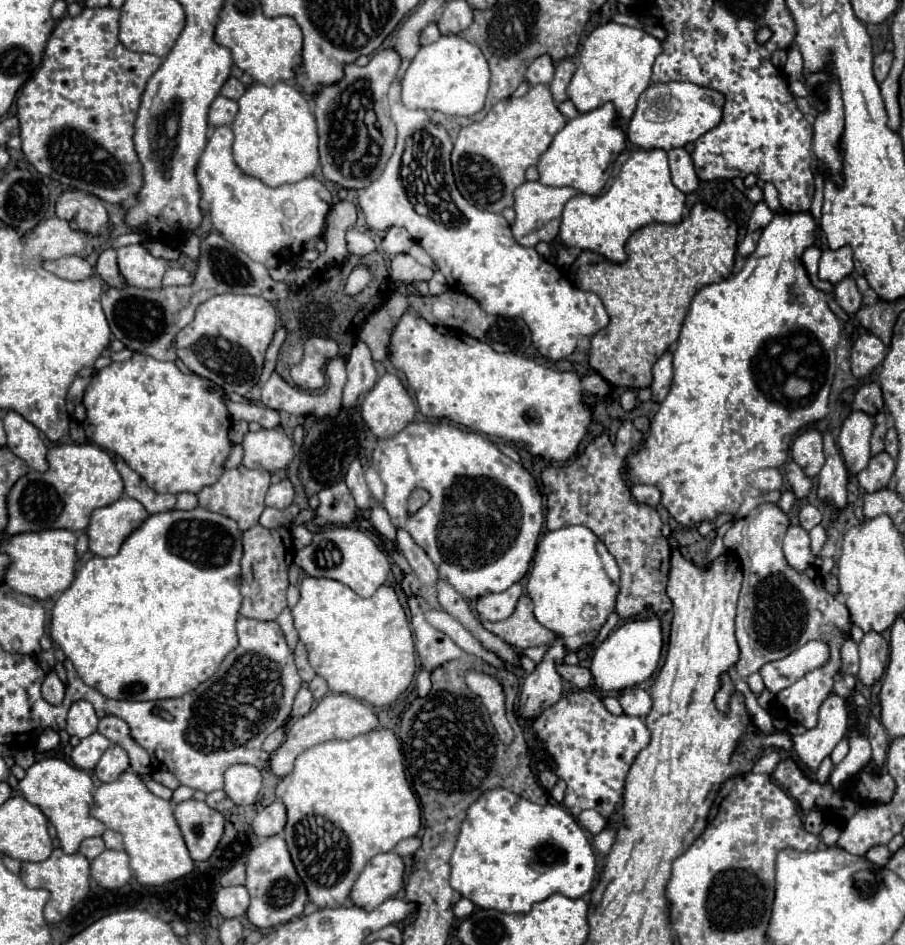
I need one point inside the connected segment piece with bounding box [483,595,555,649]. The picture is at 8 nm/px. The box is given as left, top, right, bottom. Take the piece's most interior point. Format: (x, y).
(522, 630)

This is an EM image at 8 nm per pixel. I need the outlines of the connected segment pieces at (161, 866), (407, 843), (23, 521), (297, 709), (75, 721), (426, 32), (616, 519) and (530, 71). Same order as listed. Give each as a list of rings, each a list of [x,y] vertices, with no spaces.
[[[125,771],[117,781],[103,783],[95,789],[91,817],[103,821],[105,827],[123,835],[123,845],[131,859],[133,875],[141,885],[163,885],[193,871],[191,855],[173,817],[173,805],[153,795],[145,787],[143,779],[133,771]]]
[[[411,837],[411,839],[403,839],[395,851],[401,855],[401,857],[407,857],[407,855],[413,855],[417,849],[421,847],[421,839],[419,837]]]
[[[63,443],[47,451],[49,469],[45,473],[29,471],[23,475],[7,495],[9,535],[43,529],[71,529],[83,531],[89,525],[91,513],[99,507],[115,503],[123,495],[123,479],[115,469],[113,457],[91,443]]]
[[[301,687],[297,697],[295,697],[295,703],[293,703],[293,717],[303,717],[311,711],[313,707],[313,695],[307,687]]]
[[[77,701],[71,705],[69,715],[67,715],[67,727],[65,731],[69,735],[77,735],[77,737],[89,737],[91,733],[97,731],[97,715],[95,709],[89,701]]]
[[[431,23],[431,25],[427,25],[427,27],[421,31],[421,45],[433,43],[433,41],[437,41],[439,37],[441,37],[441,33],[439,33],[437,25],[435,25],[435,23]]]
[[[625,421],[615,443],[603,433],[595,437],[575,461],[563,467],[547,467],[541,477],[547,495],[547,529],[585,525],[607,545],[609,553],[619,563],[621,591],[615,611],[621,619],[645,613],[645,605],[651,605],[657,613],[671,609],[671,599],[665,593],[671,559],[669,541],[661,533],[657,511],[649,505],[635,503],[625,481],[626,457],[642,442],[642,432],[631,421]]]
[[[541,55],[541,57],[537,57],[529,67],[527,67],[527,71],[525,71],[525,81],[531,85],[531,87],[535,87],[535,85],[539,85],[539,83],[549,83],[551,79],[553,79],[553,73],[555,73],[555,65],[553,65],[553,61],[551,61],[551,57],[549,55]]]

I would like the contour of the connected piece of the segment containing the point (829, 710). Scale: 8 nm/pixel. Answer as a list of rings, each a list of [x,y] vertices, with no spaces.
[[[831,693],[831,697],[827,697],[819,709],[815,729],[805,731],[803,735],[793,735],[793,747],[809,771],[817,771],[819,763],[831,755],[833,747],[845,737],[847,721],[849,717],[843,697]]]

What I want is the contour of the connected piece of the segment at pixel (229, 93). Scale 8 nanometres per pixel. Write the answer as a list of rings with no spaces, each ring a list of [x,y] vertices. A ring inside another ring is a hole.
[[[229,77],[229,79],[225,81],[225,85],[221,87],[221,95],[223,95],[223,97],[229,97],[229,99],[235,99],[235,101],[237,101],[243,93],[245,93],[245,87],[243,87],[241,81],[235,79],[235,77]]]

